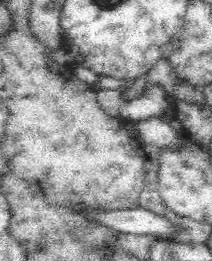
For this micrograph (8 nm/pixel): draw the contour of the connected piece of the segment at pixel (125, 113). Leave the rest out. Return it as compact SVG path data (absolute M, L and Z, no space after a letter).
M154 86L150 96L144 96L140 100L134 100L130 104L122 106L122 120L126 124L142 120L142 118L158 118L164 114L166 106L168 106L168 94L164 94L162 88Z

